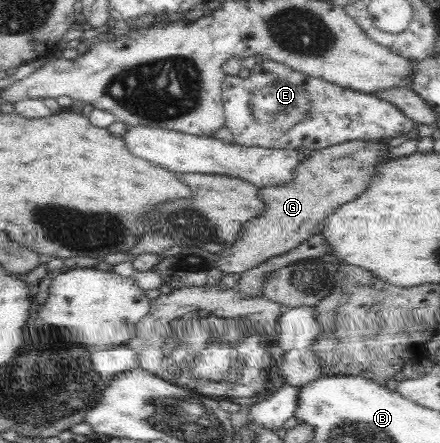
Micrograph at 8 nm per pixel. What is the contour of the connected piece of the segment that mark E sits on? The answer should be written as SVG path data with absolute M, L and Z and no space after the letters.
M267 58L262 59L262 62L258 60L254 69L251 70L249 78L242 80L238 76L226 76L224 83L222 84L222 99L223 108L225 111L225 126L230 130L233 136L233 142L239 144L240 146L259 146L260 148L276 148L276 149L298 149L305 151L316 151L324 147L330 147L344 142L362 140L366 142L388 142L391 138L396 138L400 134L407 134L415 128L416 125L412 119L406 117L406 114L400 112L398 108L380 98L372 93L362 93L356 90L346 89L342 86L337 86L322 80L320 78L310 77L306 74L298 73L296 70L290 69L290 67L282 64L276 63Z

